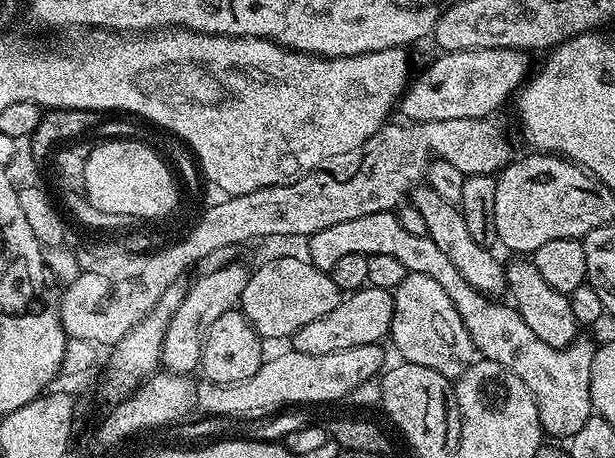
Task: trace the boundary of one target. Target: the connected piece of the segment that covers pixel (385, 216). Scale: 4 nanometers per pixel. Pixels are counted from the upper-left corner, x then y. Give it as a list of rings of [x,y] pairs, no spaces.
[[[377,212],[373,216],[357,216],[357,220],[344,220],[341,224],[332,224],[329,228],[321,228],[321,232],[310,235],[306,239],[306,257],[317,268],[331,271],[333,264],[345,256],[354,254],[380,254],[393,256],[401,264],[405,264],[408,274],[429,276],[435,283],[445,288],[449,300],[453,300],[453,308],[465,320],[465,328],[469,328],[469,336],[473,340],[476,351],[486,361],[501,364],[529,392],[533,392],[533,400],[537,404],[537,412],[541,420],[544,435],[551,440],[563,438],[570,440],[593,413],[591,409],[591,373],[593,372],[593,356],[597,349],[586,336],[580,336],[565,348],[549,348],[521,320],[514,305],[494,297],[481,294],[452,262],[445,257],[445,252],[433,244],[427,236],[412,236],[405,228],[401,228],[401,220],[395,212]]]

